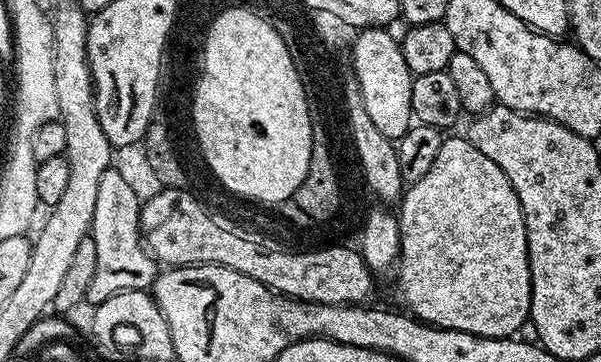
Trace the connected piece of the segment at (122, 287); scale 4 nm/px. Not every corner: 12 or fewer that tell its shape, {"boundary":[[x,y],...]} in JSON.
{"boundary":[[115,167],[98,183],[97,262],[86,298],[148,291],[158,262],[140,235],[142,200]]}

